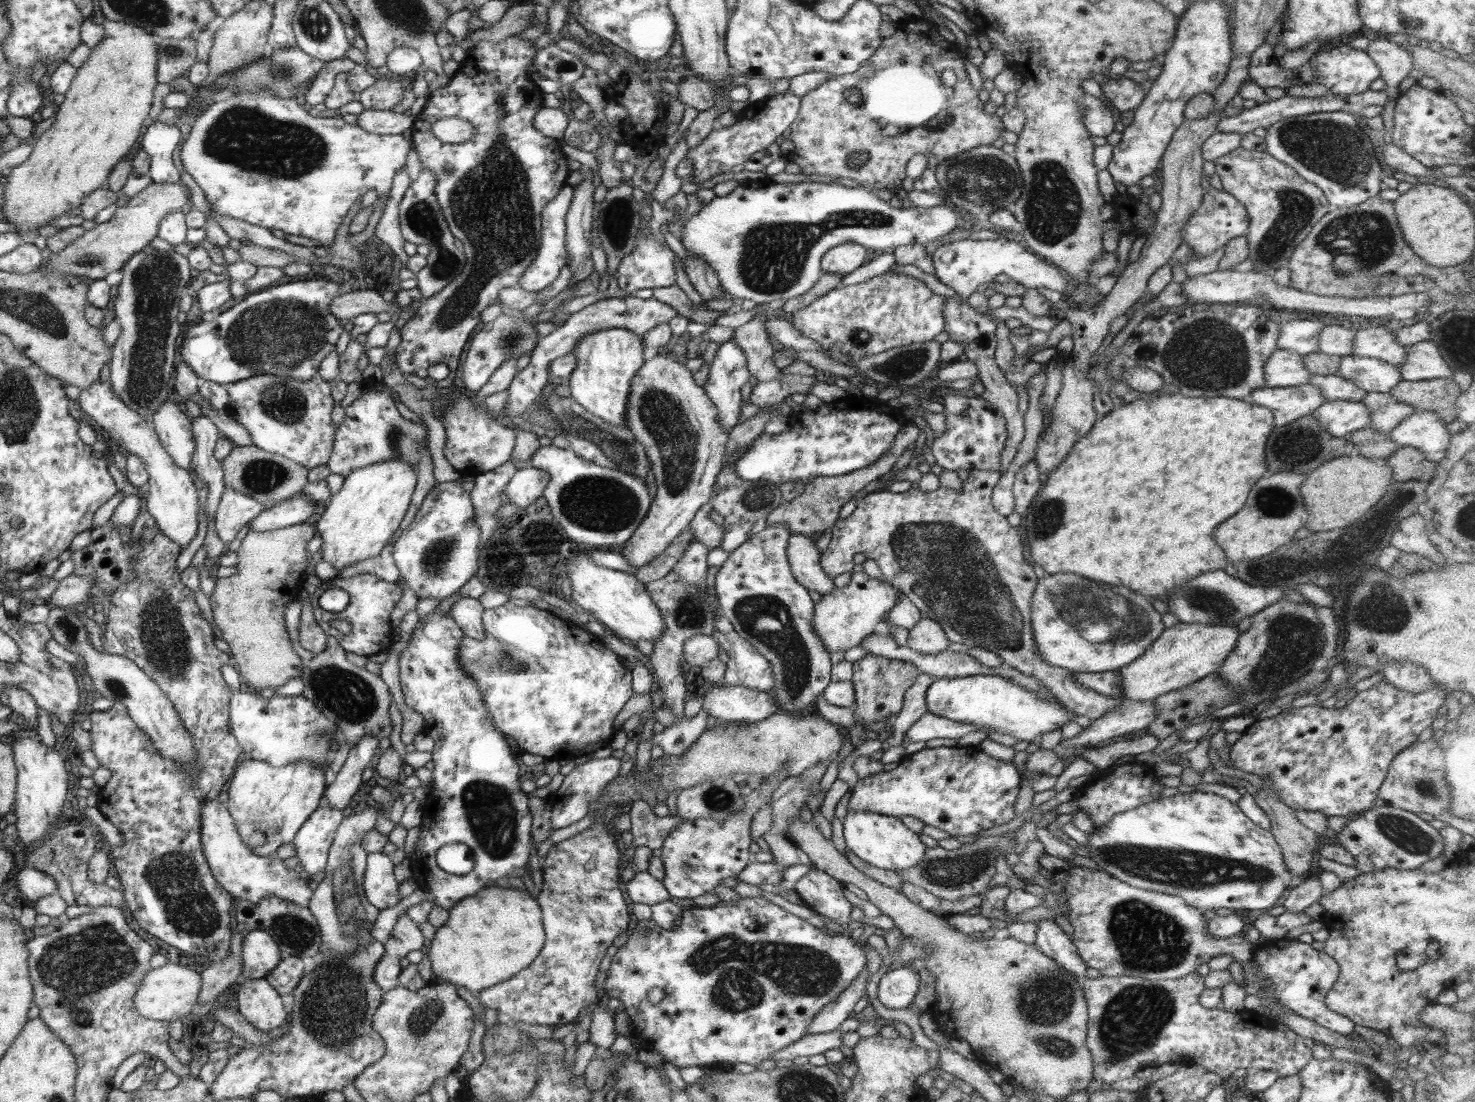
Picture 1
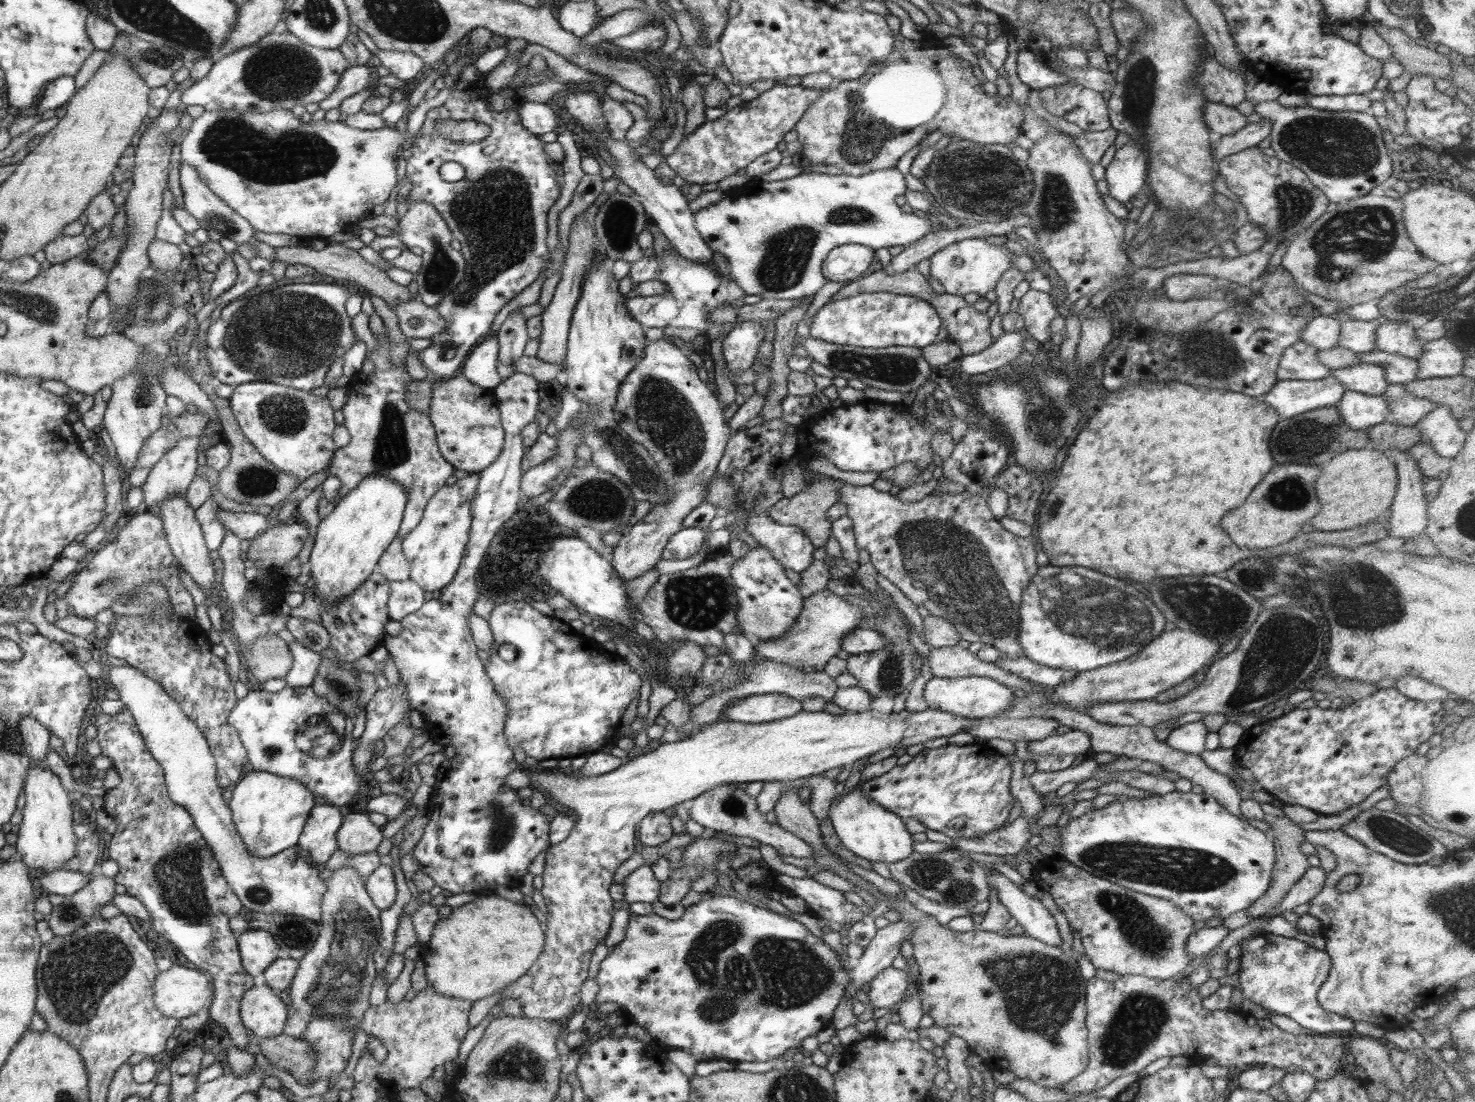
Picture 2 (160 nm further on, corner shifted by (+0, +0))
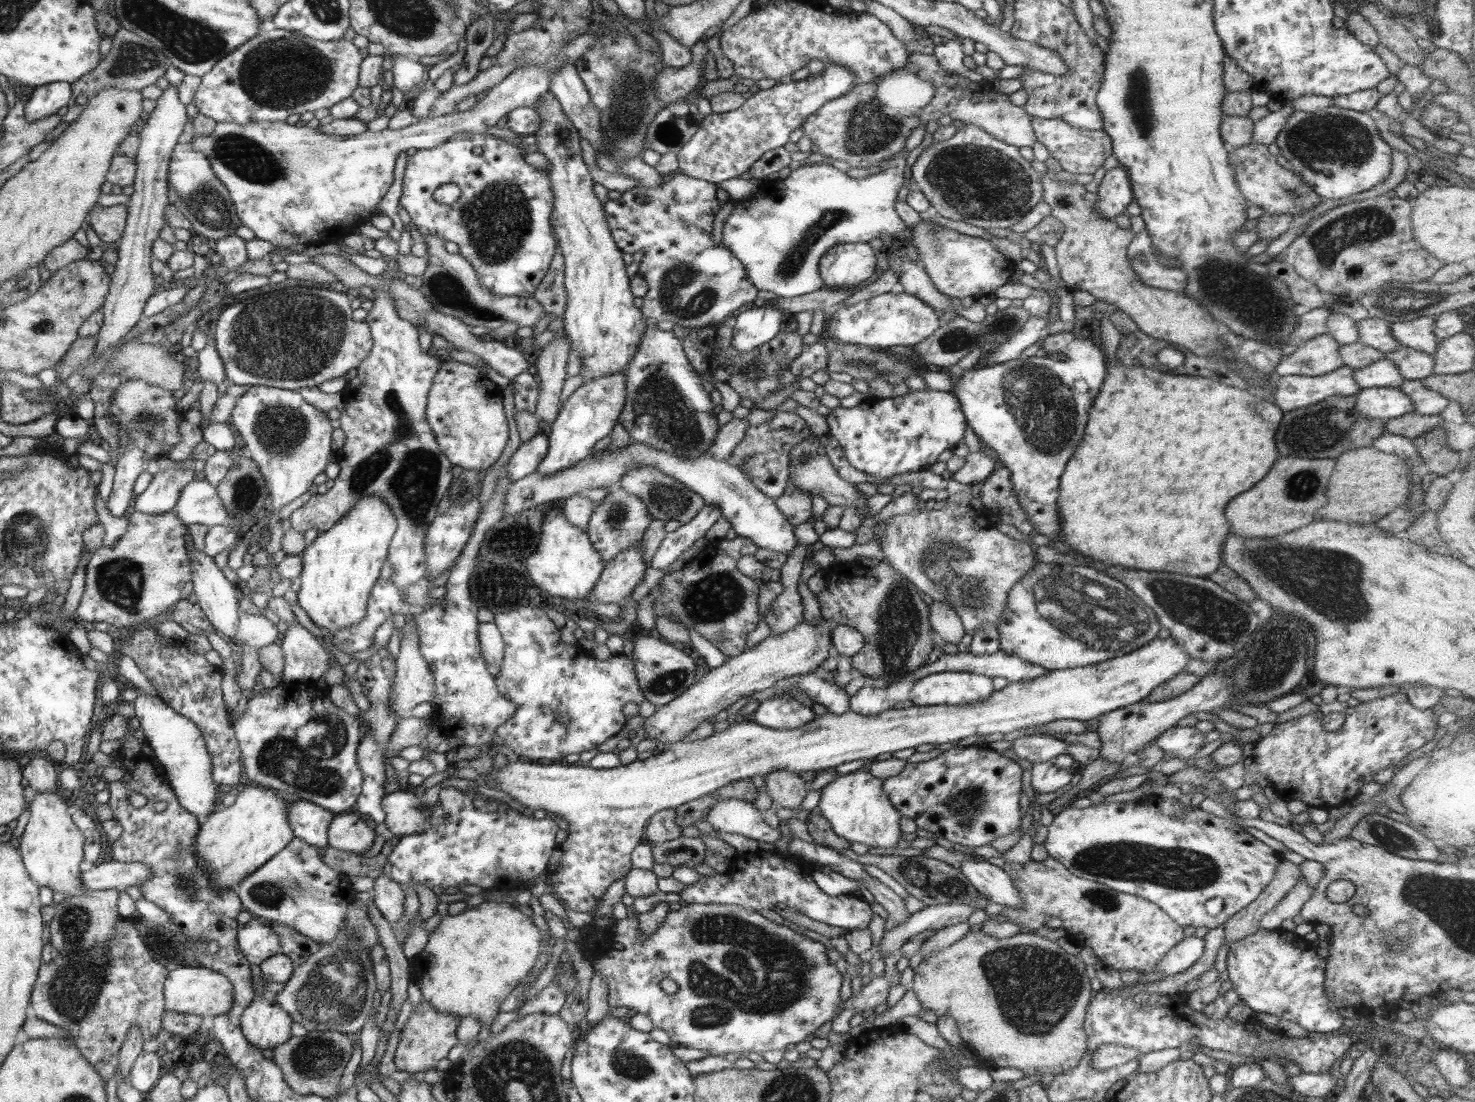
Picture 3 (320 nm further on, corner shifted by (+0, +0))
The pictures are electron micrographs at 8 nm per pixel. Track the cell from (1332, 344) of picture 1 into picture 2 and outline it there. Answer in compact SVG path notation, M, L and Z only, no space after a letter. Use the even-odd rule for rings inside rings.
M1341 317L1340 320L1340 348L1348 348L1356 354L1376 351L1376 329L1381 320L1349 320Z

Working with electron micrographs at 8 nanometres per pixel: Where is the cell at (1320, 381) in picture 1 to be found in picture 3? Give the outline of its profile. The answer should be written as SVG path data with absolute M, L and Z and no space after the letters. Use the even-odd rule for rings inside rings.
M1384 358L1364 369L1355 370L1356 384L1364 388L1400 388L1405 378L1393 364L1392 360Z

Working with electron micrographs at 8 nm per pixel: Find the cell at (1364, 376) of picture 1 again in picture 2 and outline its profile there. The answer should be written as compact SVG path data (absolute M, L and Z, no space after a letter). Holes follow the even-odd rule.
M1378 351L1360 353L1358 358L1360 358L1358 365L1376 364L1376 366L1380 366L1389 385L1406 385L1417 378L1418 362L1417 360L1412 360L1412 358L1406 358L1406 356L1400 356L1400 354L1388 354L1388 352Z

